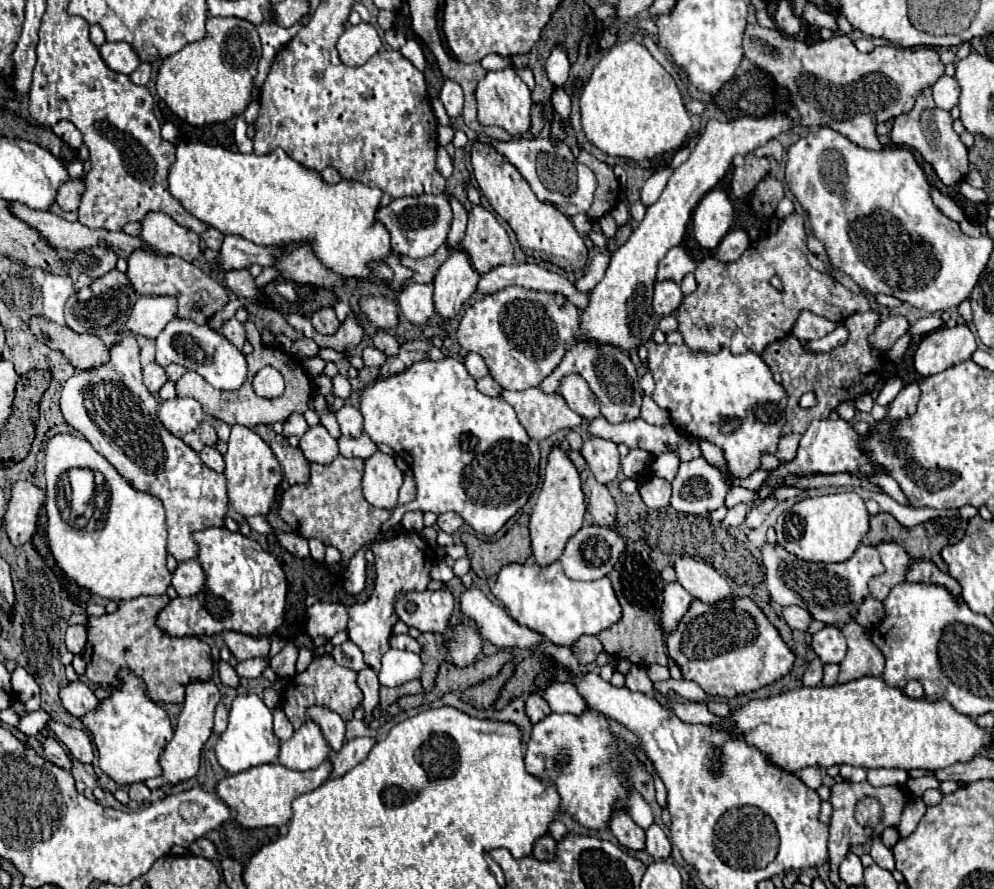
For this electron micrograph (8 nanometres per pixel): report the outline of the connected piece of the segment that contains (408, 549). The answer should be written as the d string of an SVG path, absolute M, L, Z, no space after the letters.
M399 532L395 538L391 540L383 540L381 544L375 544L373 548L375 554L375 588L371 598L365 604L355 604L349 608L349 640L353 644L359 646L359 650L363 652L363 660L369 668L373 668L375 672L381 666L381 656L385 654L385 650L389 650L389 638L393 634L393 624L399 620L395 610L393 610L393 602L397 602L397 598L401 598L401 594L409 592L409 590L425 590L429 584L429 570L435 562L435 552L427 546L427 542L423 542L423 538L419 534L411 534L411 532Z

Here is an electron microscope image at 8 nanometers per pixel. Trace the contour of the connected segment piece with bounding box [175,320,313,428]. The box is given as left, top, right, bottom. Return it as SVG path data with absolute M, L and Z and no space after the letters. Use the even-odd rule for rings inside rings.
M251 320L243 322L243 326L245 326L247 336L249 336L251 342L253 342L253 352L245 356L245 358L247 358L247 368L249 368L249 372L247 372L247 378L245 378L243 386L241 386L239 390L225 392L225 390L217 390L217 388L209 386L209 384L207 384L203 378L199 378L195 372L185 372L185 374L181 376L181 380L175 384L175 386L177 386L177 396L189 396L189 398L199 400L199 404L203 406L203 412L205 412L205 414L209 414L209 416L213 416L213 418L219 418L219 420L223 420L223 422L227 422L227 424L231 424L231 426L233 426L233 424L241 424L241 426L247 426L247 428L255 428L257 424L285 422L293 412L303 414L303 412L309 408L309 406L307 406L307 404L309 404L309 398L313 396L313 382L311 382L311 378L307 376L307 372L301 368L301 364L297 364L295 360L291 360L285 352L261 344L261 340L259 340L261 334L257 332L257 328L255 328L255 324L253 324ZM265 366L271 366L271 368L279 370L281 376L287 380L287 388L285 388L285 392L283 392L279 398L271 398L271 400L269 400L269 398L261 398L261 396L257 396L257 394L253 392L251 380L253 380L257 372L259 372L261 368L265 368Z

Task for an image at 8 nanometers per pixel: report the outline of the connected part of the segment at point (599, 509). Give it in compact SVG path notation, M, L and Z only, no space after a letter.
M569 450L569 458L573 460L575 468L581 474L581 482L583 482L583 494L585 494L585 502L587 502L587 512L585 512L585 520L589 524L597 524L597 526L607 526L611 530L615 530L617 526L617 506L613 496L609 494L607 486L597 482L593 472L589 470L587 462L583 460L583 456L575 450Z

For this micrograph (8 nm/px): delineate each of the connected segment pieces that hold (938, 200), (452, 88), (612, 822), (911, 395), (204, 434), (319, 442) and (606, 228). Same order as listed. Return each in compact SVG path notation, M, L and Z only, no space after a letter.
M931 186L929 194L931 194L931 198L933 198L933 204L935 204L947 218L951 218L951 220L955 220L955 222L961 222L961 220L965 218L963 212L957 208L957 204L955 204L949 196L943 196L935 186Z
M445 80L439 98L441 98L441 102L443 102L443 106L451 118L457 118L463 114L463 90L457 82Z
M617 802L615 810L609 818L609 828L613 832L613 836L619 840L619 844L623 844L629 850L643 850L645 848L645 830L639 828L631 816L627 814L627 810Z
M917 382L907 384L907 386L897 394L897 398L893 400L887 420L909 418L909 416L915 412L915 408L917 408L919 396L921 396L921 388L919 388L919 384L917 384Z
M205 418L195 432L197 432L199 438L203 440L203 444L207 444L207 446L215 446L217 440L219 440L217 434L215 434L215 430L213 430L213 426L211 426L211 420L209 420L209 418Z
M321 424L311 426L309 432L305 432L299 448L309 462L317 462L317 464L329 464L339 454L337 440L331 438L331 434Z
M605 214L605 216L599 220L599 226L601 226L601 232L603 232L607 238L615 236L615 232L617 232L617 224L615 224L615 220L613 220L611 214Z

